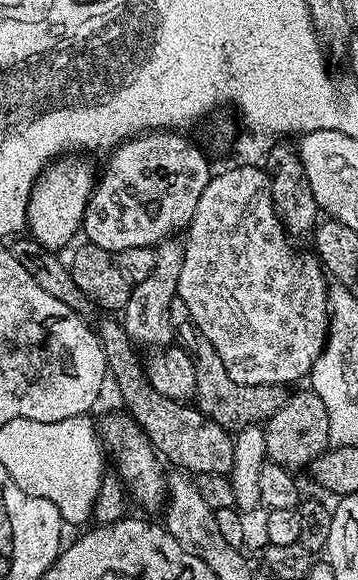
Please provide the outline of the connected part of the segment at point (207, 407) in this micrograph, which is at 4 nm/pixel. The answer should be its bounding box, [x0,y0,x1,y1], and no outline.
[172,296,286,434]

